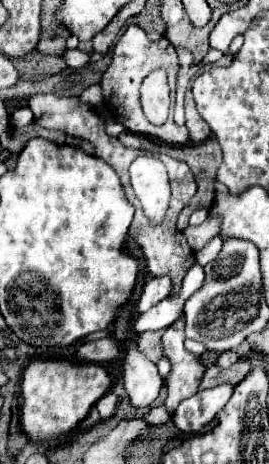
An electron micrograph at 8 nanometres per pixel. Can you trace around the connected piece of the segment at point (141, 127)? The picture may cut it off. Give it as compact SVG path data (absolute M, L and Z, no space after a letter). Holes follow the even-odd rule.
M129 25L125 29L125 33L121 35L121 39L117 41L115 45L115 51L113 51L113 61L109 65L109 69L105 71L103 75L103 81L101 81L101 87L103 87L103 95L105 95L105 101L109 105L109 109L113 111L115 119L125 125L127 131L131 133L139 133L139 135L151 135L151 137L157 137L161 141L167 141L167 143L177 143L177 145L185 145L187 139L189 139L189 133L187 133L187 127L179 127L174 122L174 106L176 97L176 79L179 71L179 63L177 63L177 53L175 53L175 47L165 41L165 39L159 39L155 43L151 43L145 35L145 31L139 27L139 25ZM155 69L163 69L167 71L169 85L171 105L169 117L165 125L151 125L141 109L141 83L143 79L155 71Z

